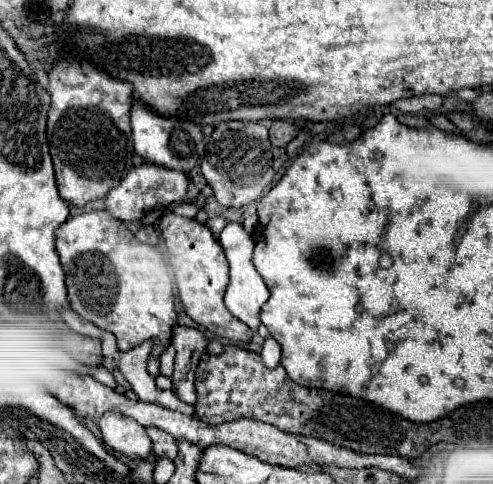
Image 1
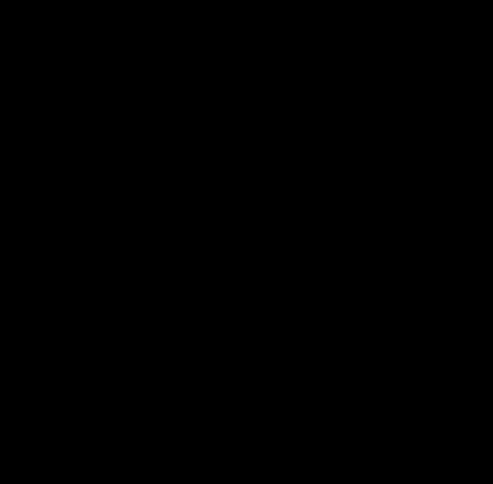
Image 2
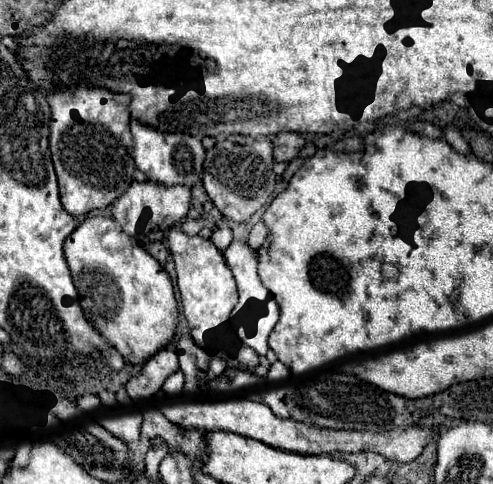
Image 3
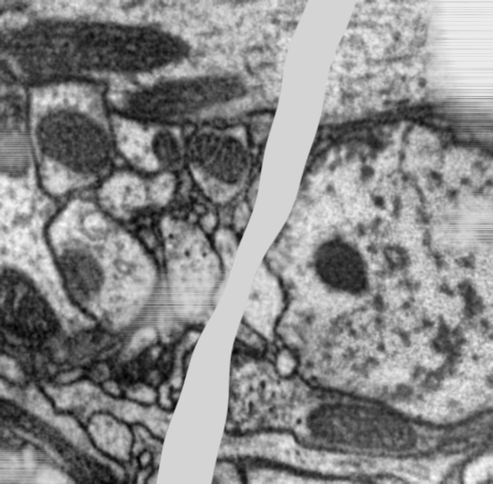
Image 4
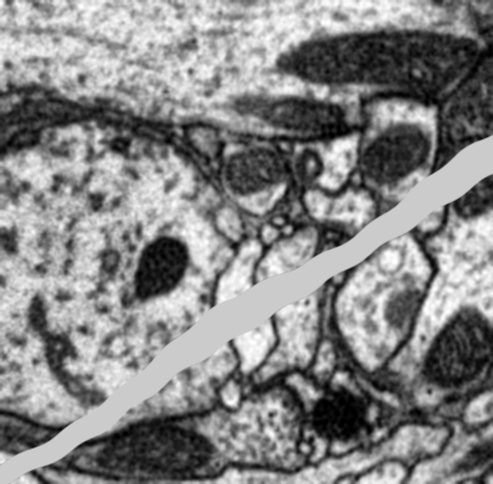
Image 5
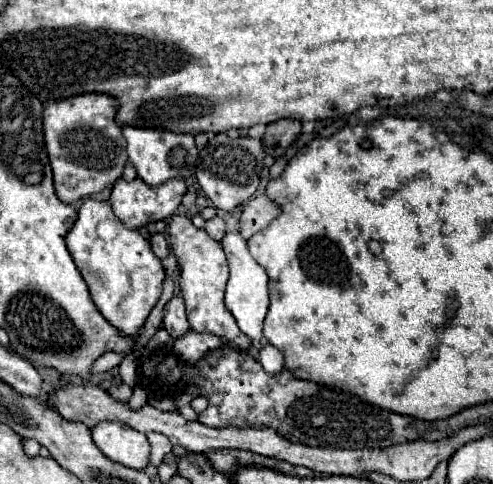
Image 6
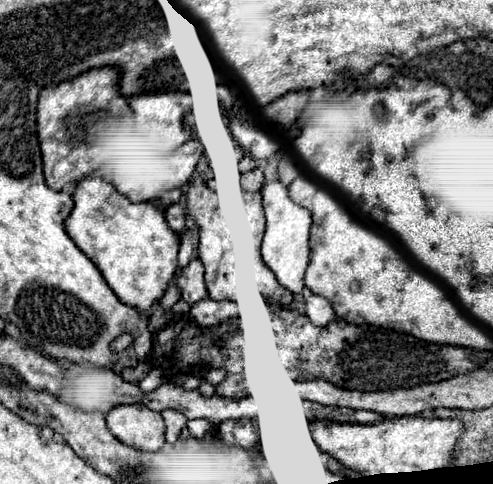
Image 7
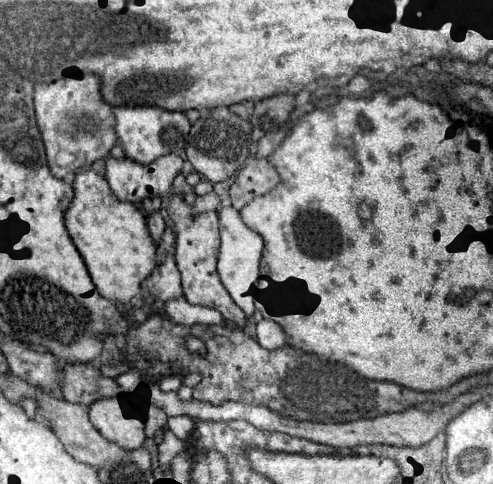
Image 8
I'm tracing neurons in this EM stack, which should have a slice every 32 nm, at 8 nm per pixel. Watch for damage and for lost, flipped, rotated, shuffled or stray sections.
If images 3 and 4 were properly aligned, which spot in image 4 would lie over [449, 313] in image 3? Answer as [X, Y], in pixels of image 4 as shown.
[463, 301]

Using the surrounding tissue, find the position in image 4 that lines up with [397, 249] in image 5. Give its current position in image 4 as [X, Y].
[87, 214]

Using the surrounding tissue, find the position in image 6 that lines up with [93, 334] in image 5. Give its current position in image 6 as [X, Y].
[396, 320]

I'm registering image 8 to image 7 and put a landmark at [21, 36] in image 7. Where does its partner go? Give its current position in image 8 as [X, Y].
[13, 30]

